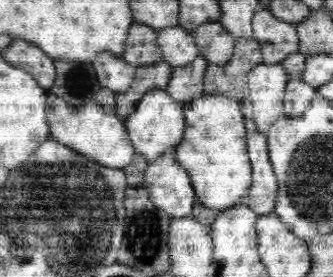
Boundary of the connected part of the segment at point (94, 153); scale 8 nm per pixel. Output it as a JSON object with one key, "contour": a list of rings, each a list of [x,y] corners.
{"contour":[[[49,93],[46,120],[49,123],[50,138],[70,146],[80,154],[90,156],[104,166],[124,169],[137,154],[130,142],[124,119],[118,114],[109,114],[97,102],[75,107],[62,97]]]}

